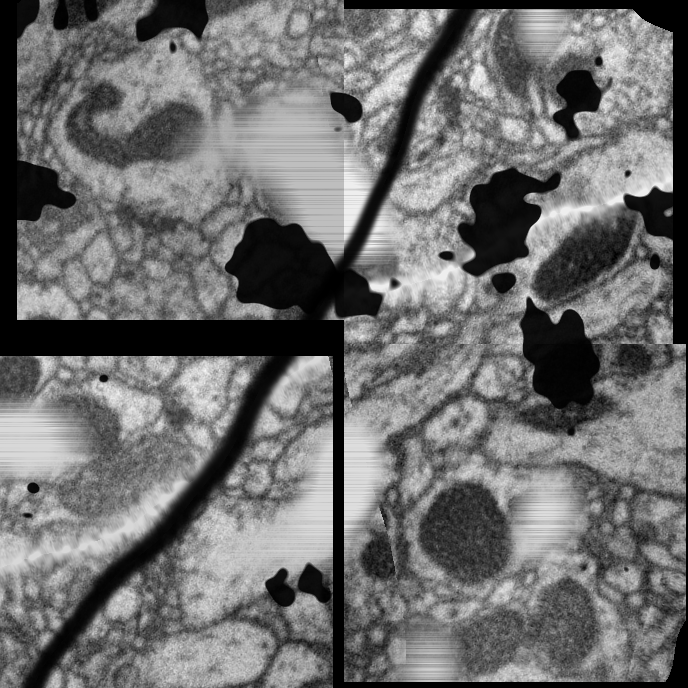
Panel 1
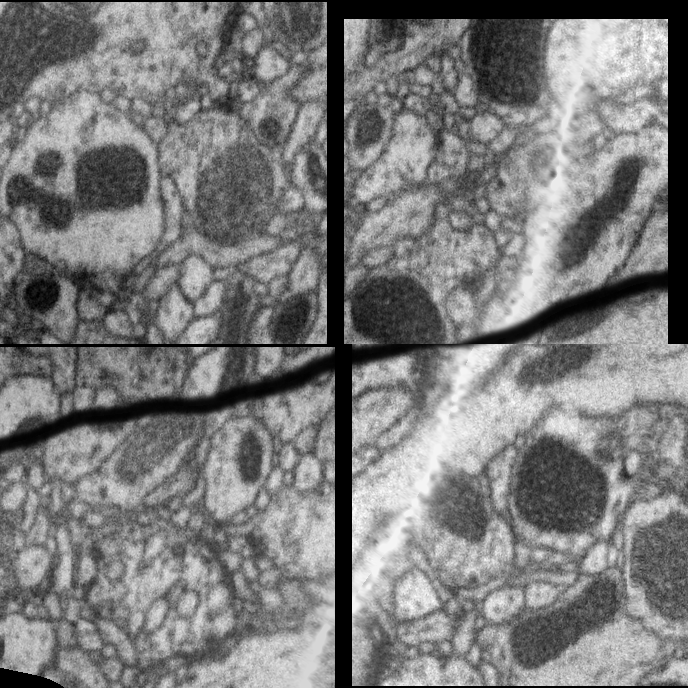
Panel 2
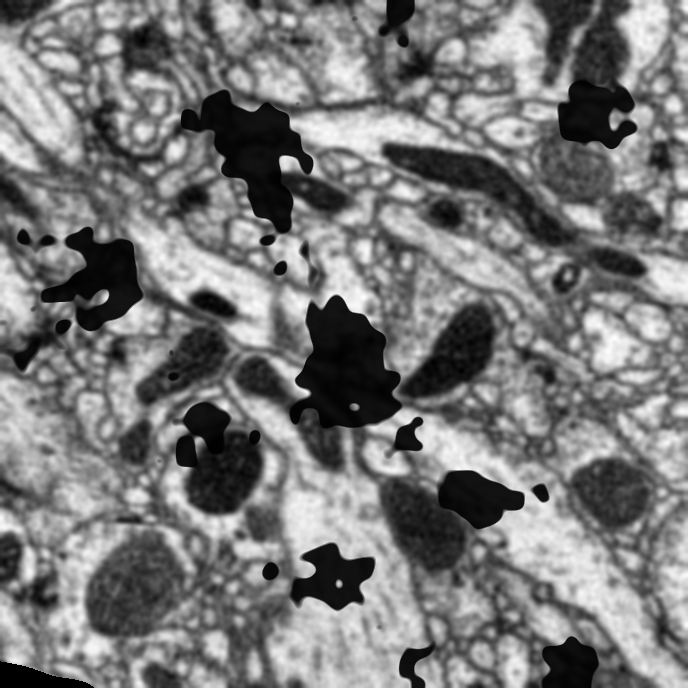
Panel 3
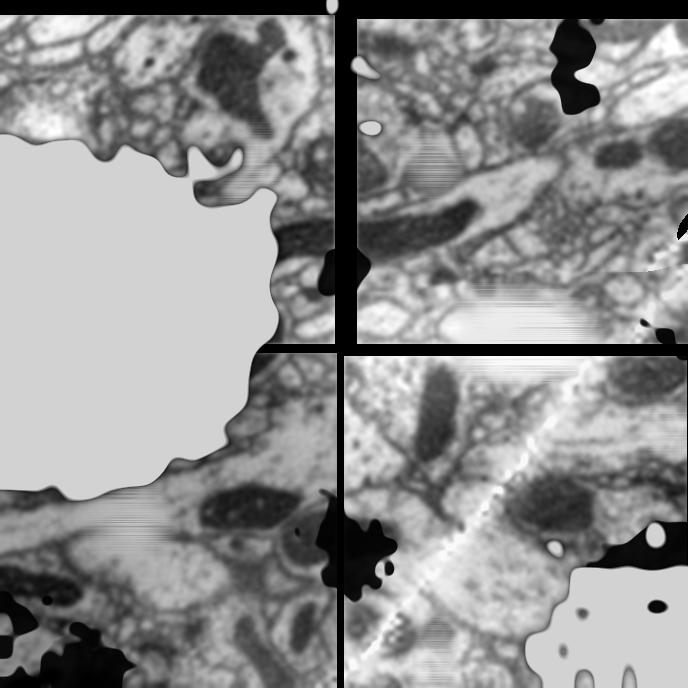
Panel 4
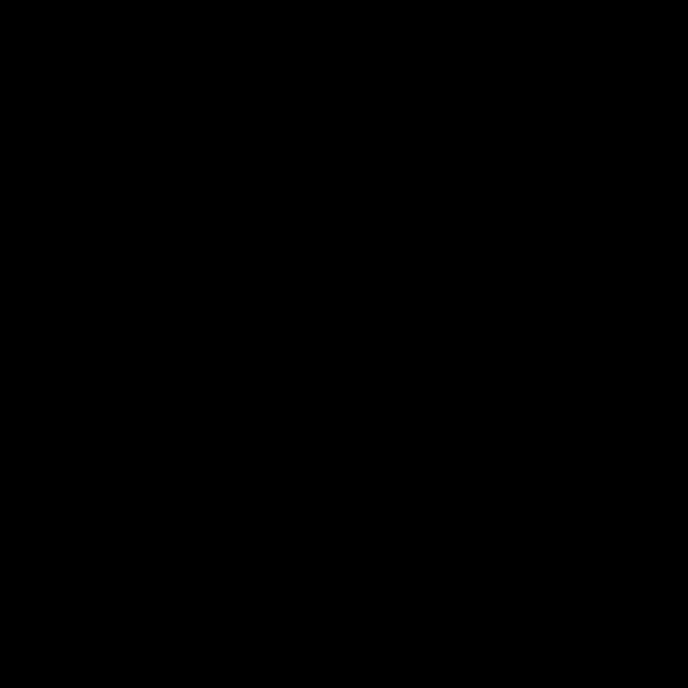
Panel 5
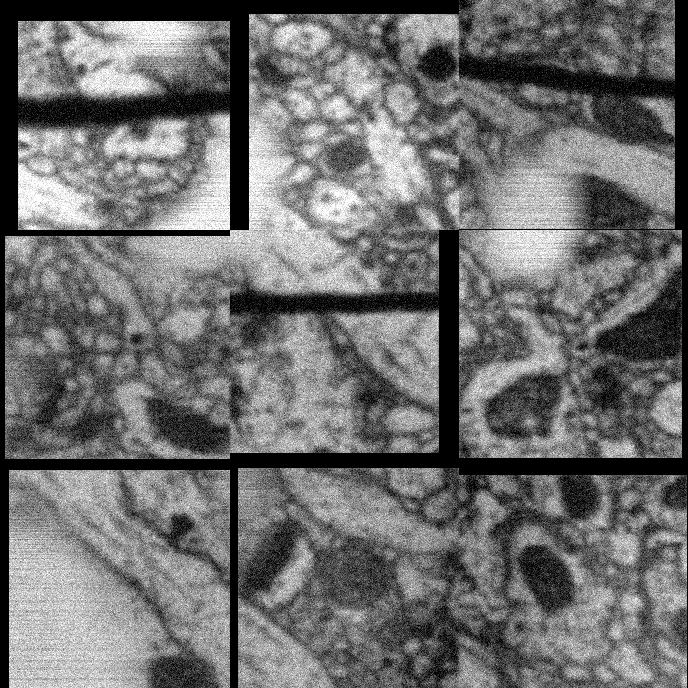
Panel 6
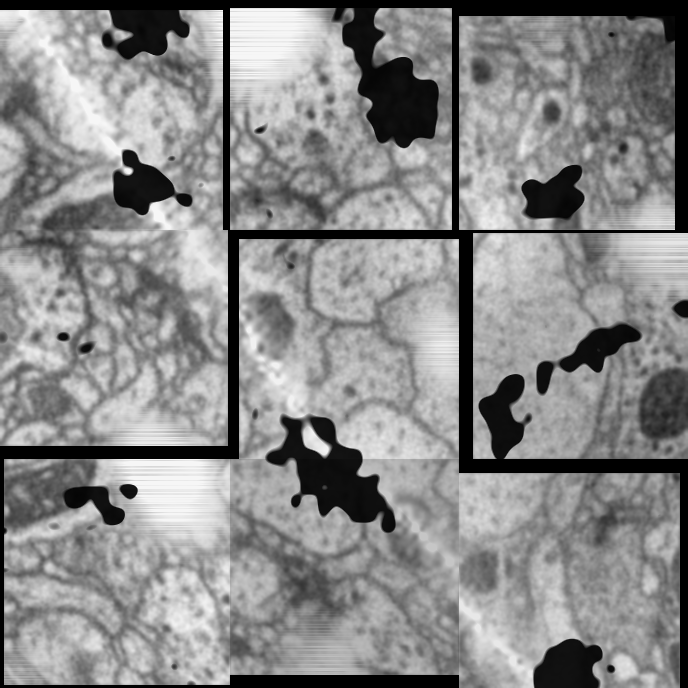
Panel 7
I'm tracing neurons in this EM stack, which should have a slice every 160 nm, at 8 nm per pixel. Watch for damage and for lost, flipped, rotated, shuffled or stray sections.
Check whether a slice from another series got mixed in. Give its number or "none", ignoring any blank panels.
7

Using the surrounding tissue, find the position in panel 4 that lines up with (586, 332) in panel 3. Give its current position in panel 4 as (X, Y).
(529, 282)

